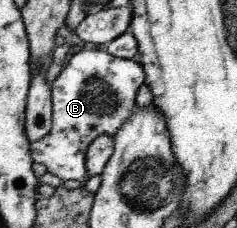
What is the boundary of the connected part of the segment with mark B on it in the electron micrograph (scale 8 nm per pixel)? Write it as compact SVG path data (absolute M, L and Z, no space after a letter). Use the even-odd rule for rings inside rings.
M85 46L73 54L61 73L52 81L51 98L51 125L48 132L39 141L29 145L29 157L34 162L41 163L46 171L61 179L61 181L75 180L84 183L88 178L85 169L85 152L91 141L99 135L113 137L119 127L131 117L131 109L135 109L135 95L144 81L143 69L137 61L113 57L106 51L92 46Z

